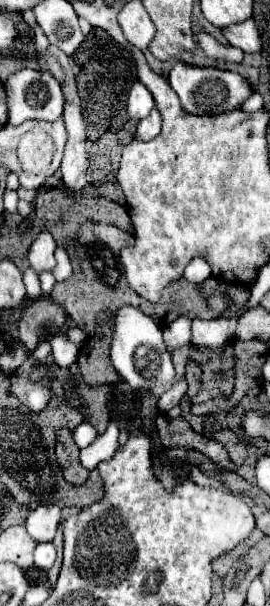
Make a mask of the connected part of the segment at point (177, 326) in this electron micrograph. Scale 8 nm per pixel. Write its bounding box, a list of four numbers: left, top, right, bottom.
[164,317,190,351]

